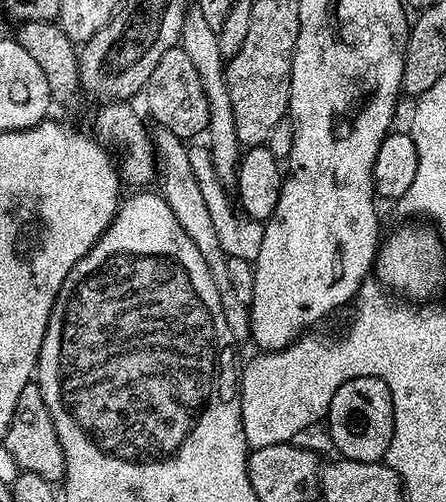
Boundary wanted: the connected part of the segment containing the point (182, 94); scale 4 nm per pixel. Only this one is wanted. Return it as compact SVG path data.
M173 45L166 53L162 53L162 57L154 65L154 73L150 73L148 78L147 91L148 111L159 128L169 130L170 133L176 134L178 138L185 141L195 140L197 138L195 135L203 136L207 132L210 121L210 101L206 101L206 89L202 89L202 80L198 77L194 64L190 62L190 56L179 45Z

